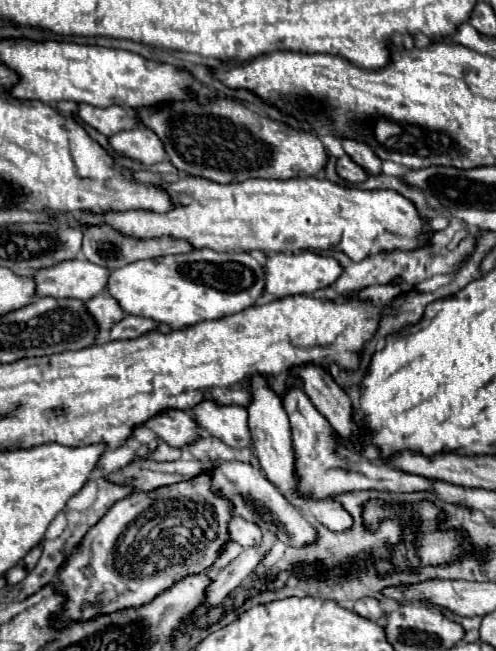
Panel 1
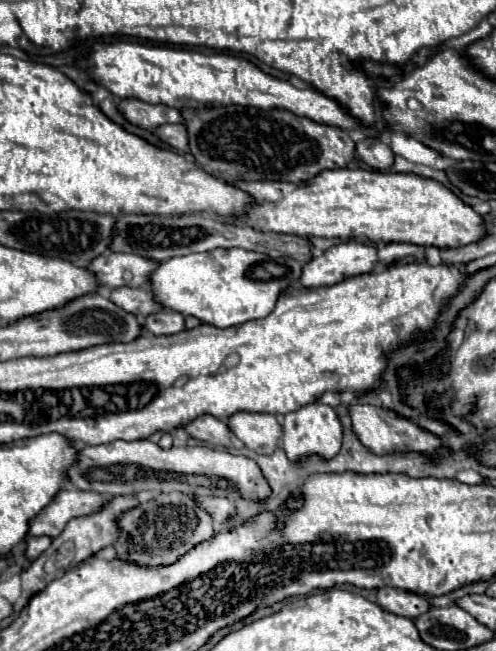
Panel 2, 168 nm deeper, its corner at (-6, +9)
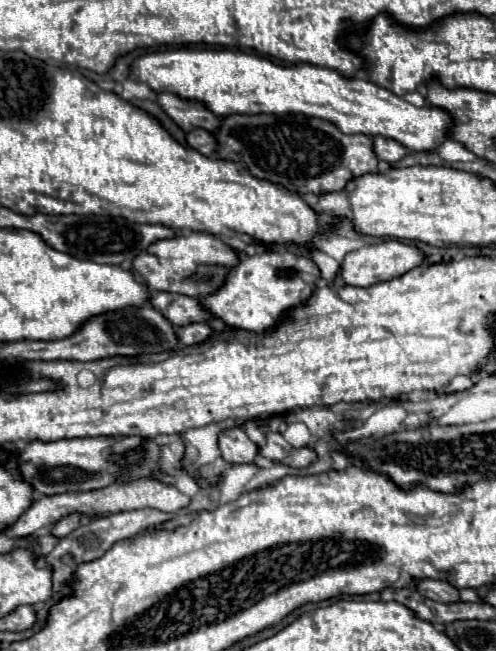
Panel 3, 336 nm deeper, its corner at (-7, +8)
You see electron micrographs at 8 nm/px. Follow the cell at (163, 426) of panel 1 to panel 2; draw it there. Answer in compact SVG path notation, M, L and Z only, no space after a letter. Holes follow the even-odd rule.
M199 415L197 419L193 419L185 425L185 431L197 441L207 441L207 443L221 445L221 447L231 445L231 439L229 439L231 431L229 431L227 423L213 415Z

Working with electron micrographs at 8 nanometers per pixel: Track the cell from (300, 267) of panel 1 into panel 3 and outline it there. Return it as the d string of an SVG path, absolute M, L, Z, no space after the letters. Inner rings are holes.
M388 240L388 242L364 246L356 252L346 254L342 270L338 274L338 280L342 280L344 284L350 284L350 286L372 286L372 284L378 284L378 282L398 278L398 276L406 274L410 268L420 266L422 262L424 262L424 254L418 246L406 244L406 242L400 242L400 240Z

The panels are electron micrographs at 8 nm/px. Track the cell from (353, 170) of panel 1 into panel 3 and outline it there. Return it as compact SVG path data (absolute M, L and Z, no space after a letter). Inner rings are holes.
M374 136L374 152L380 160L390 162L390 164L394 164L406 156L406 148L402 144L398 144L396 140L384 138L384 136Z

